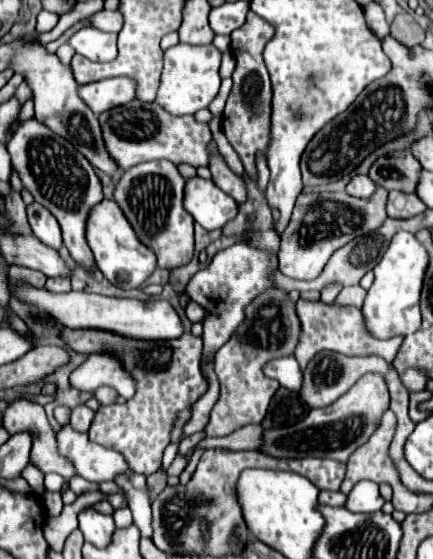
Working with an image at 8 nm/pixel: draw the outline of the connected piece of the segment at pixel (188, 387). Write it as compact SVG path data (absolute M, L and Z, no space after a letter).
M61 327L61 331L67 347L71 347L73 351L87 355L95 351L115 353L123 361L125 369L131 371L131 375L135 377L137 393L131 399L131 405L129 401L125 401L123 405L99 407L91 423L89 437L97 445L123 453L135 473L143 475L155 473L155 469L161 467L161 457L165 447L169 445L169 429L171 421L175 419L175 413L193 405L207 391L207 381L203 379L199 369L201 349L203 349L201 337L183 333L179 339L171 341L135 341L119 337L115 333L93 331L93 329L69 331Z

